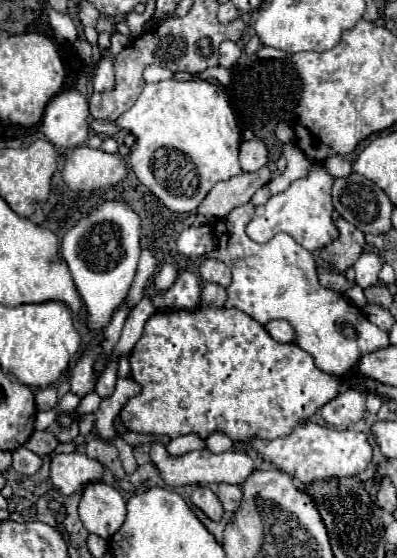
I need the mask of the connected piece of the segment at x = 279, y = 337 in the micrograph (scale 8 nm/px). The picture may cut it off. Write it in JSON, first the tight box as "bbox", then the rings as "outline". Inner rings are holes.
{"bbox":[265,321,293,343],"outline":[[[269,321],[265,325],[265,329],[279,343],[291,343],[293,341],[293,327],[287,321]]]}

